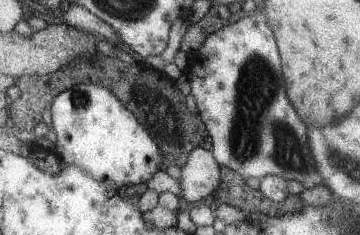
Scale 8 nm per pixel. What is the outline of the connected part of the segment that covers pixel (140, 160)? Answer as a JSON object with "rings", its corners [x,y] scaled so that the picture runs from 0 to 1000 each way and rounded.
{"rings":[[[233,345],[169,387],[142,430],[142,549],[156,570],[150,651],[172,702],[225,711],[244,753],[325,813],[339,787],[411,770],[458,694],[433,609],[378,523],[372,489],[306,387]]]}

